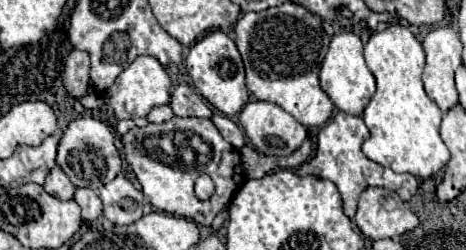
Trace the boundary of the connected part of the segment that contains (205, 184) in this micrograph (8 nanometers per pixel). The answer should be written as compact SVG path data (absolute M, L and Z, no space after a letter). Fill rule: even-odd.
M200 175L200 179L195 181L196 196L199 199L206 200L212 195L212 181L208 179L208 175Z

